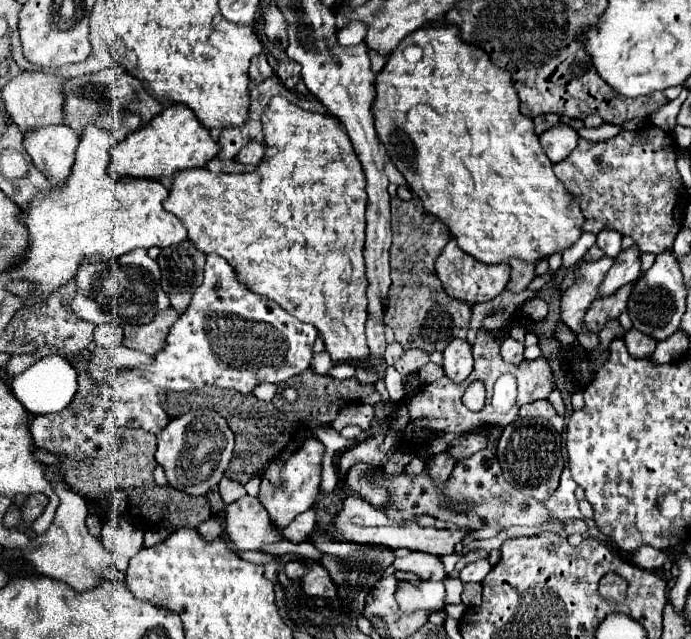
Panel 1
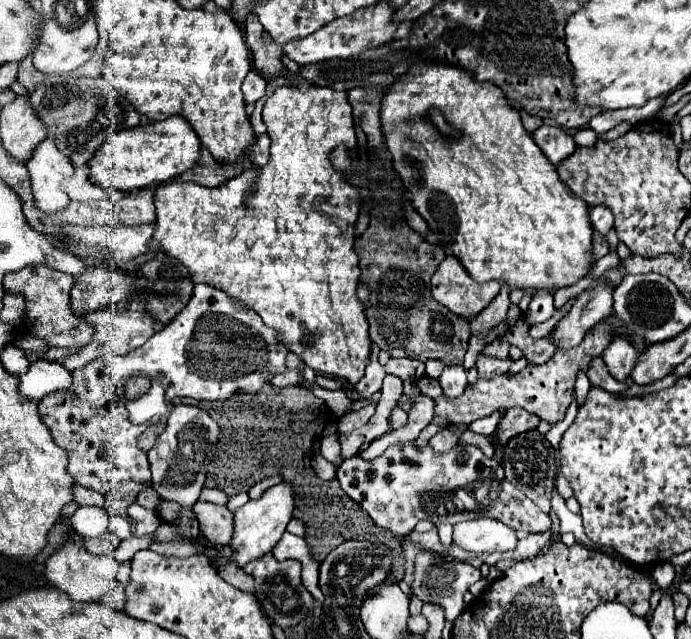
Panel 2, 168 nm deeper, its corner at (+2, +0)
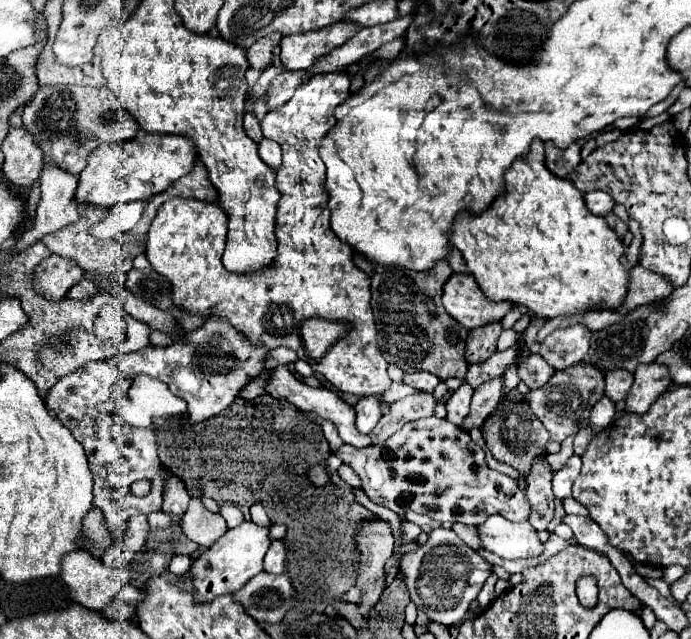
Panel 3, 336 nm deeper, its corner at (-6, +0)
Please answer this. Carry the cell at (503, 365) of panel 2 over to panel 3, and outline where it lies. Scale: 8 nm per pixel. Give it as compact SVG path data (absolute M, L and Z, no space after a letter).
M493 379L475 389L473 401L471 401L471 411L463 425L465 431L469 431L473 427L481 427L483 421L487 419L487 415L491 415L495 411L495 407L501 401L501 385L503 385L503 379Z

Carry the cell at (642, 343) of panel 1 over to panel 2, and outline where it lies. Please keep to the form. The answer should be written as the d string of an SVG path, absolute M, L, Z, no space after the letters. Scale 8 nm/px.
M615 335L613 341L609 343L609 347L603 351L603 361L607 363L609 373L617 381L625 381L629 377L629 373L633 371L639 357L641 357L639 349L625 335Z

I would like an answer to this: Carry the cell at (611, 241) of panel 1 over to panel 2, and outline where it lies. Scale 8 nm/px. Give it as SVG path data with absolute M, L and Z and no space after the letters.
M603 205L593 207L591 213L589 213L589 217L591 217L593 229L595 229L597 233L601 233L603 237L613 229L613 215L611 215L611 211L609 211L607 207L603 207Z

